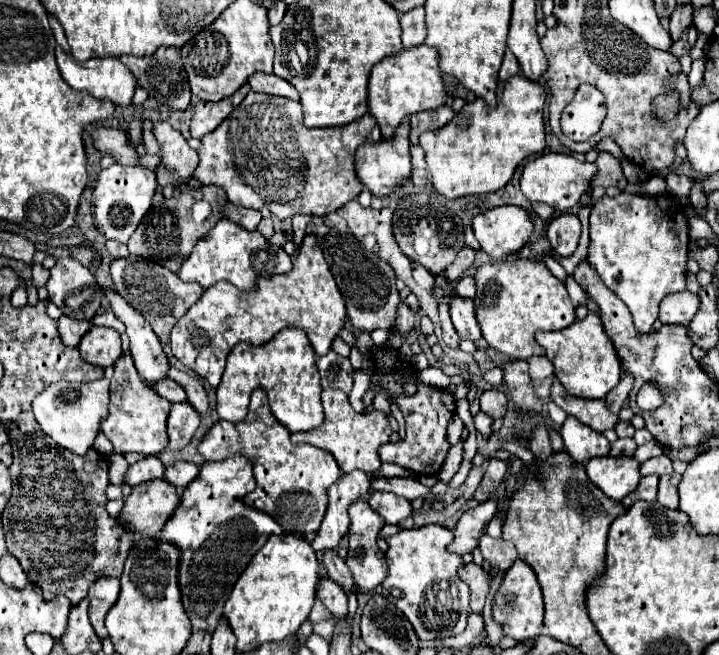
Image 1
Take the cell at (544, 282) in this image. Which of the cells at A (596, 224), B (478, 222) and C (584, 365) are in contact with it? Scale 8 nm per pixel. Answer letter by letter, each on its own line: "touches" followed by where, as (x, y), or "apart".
A: apart
B: touches (501, 257)
C: touches (549, 330)

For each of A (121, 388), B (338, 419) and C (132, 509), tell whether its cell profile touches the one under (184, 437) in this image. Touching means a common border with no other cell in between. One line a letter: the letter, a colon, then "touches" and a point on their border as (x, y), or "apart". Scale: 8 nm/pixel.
A: touches (166, 426)
B: apart
C: apart

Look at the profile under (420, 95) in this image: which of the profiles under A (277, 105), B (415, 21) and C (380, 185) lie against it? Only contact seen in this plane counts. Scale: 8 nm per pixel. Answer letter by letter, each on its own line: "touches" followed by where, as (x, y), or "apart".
A: touches (373, 117)
B: touches (414, 45)
C: touches (395, 128)

